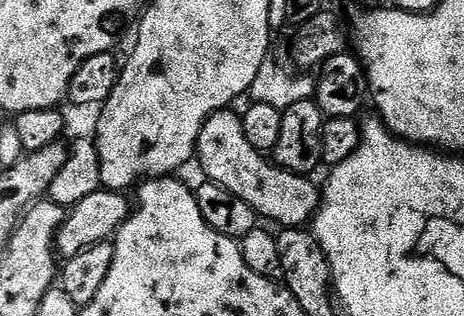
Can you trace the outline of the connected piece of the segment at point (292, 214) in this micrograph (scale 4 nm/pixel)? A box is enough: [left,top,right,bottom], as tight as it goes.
[194,107,321,226]

